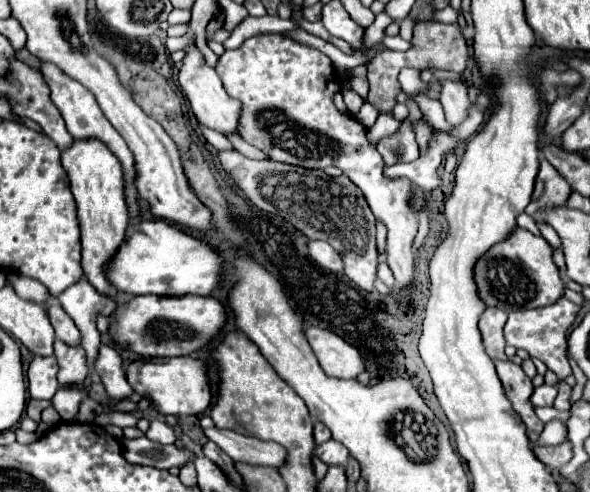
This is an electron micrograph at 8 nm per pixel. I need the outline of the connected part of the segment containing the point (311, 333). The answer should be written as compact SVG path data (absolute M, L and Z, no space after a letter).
M312 326L306 330L306 340L310 342L322 370L332 378L356 378L364 372L362 354L334 332Z

